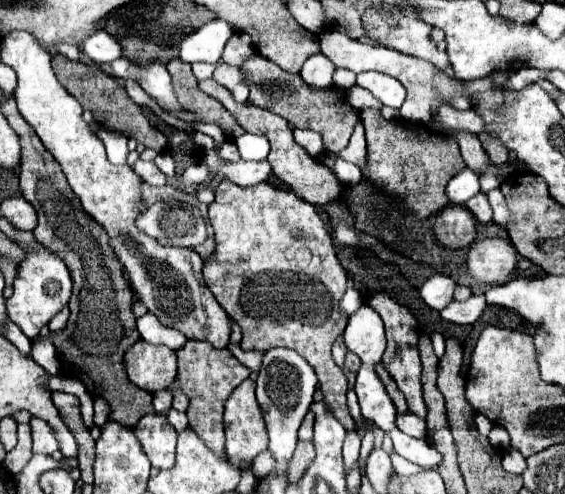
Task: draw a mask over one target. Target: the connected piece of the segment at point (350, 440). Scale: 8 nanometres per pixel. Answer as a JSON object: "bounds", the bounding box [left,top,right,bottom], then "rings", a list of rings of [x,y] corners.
{"bounds":[344,432,360,476],"rings":[[[348,432],[346,434],[346,440],[344,440],[344,466],[346,466],[346,476],[356,466],[358,452],[360,452],[360,436],[356,432]]]}

